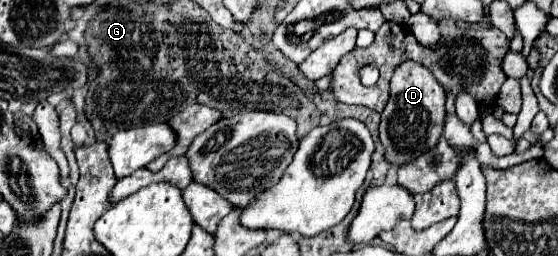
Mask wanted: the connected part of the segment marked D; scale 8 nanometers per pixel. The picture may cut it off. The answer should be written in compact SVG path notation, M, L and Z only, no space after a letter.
M401 63L391 77L391 95L381 113L379 137L385 147L385 157L393 165L409 163L417 155L433 149L443 135L443 119L445 119L445 91L441 83L433 77L433 73L415 63Z

